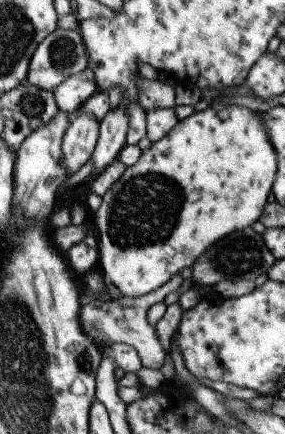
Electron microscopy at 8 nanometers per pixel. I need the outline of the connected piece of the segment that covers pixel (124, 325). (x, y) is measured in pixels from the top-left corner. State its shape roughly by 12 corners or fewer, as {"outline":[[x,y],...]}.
{"outline":[[177,273],[138,297],[93,300],[78,310],[80,329],[95,345],[105,340],[137,351],[157,370],[161,348],[146,310],[178,291]]}

